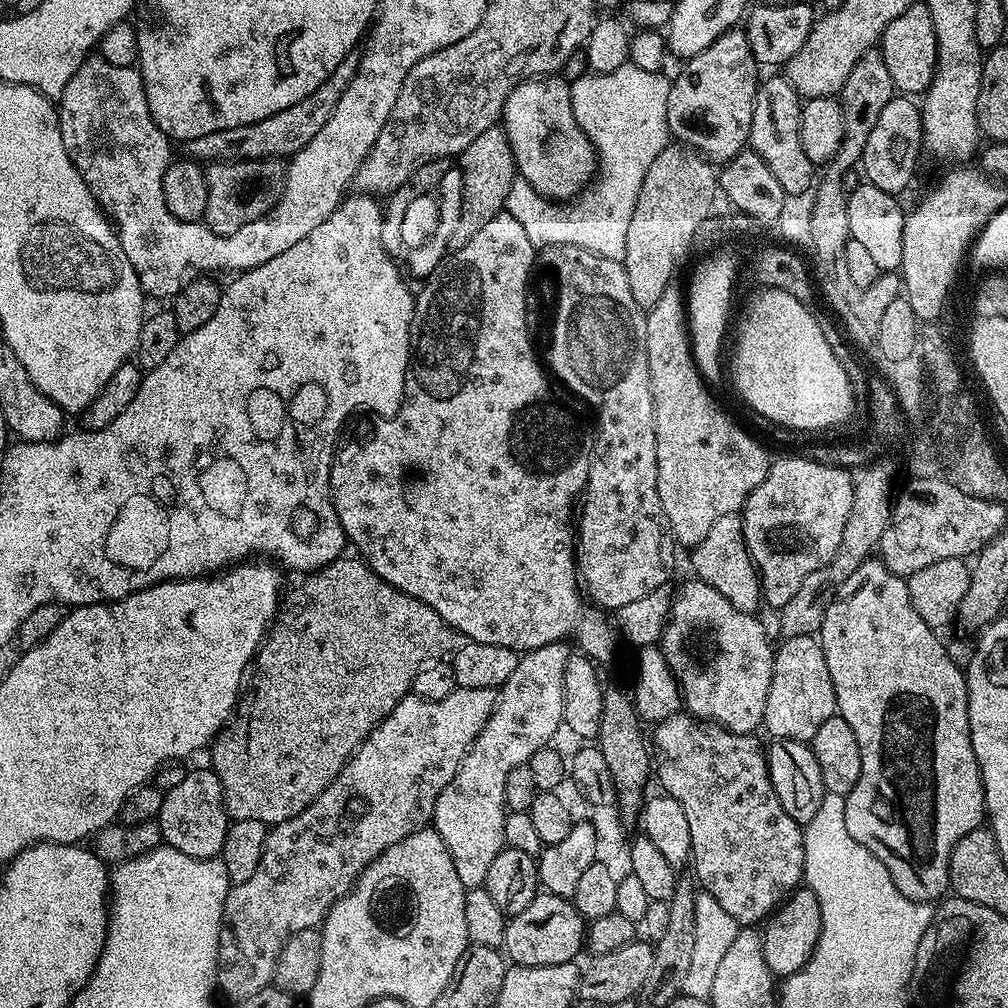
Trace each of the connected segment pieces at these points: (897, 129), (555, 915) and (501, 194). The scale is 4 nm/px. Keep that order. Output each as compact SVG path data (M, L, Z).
M904 94L893 95L892 100L886 102L874 131L866 141L862 176L867 183L878 186L878 190L901 194L916 176L916 163L922 157L924 146L924 117L921 105L912 100L915 99Z
M541 891L522 914L508 920L502 952L513 965L558 966L573 963L585 944L586 921L578 914L571 899Z
M503 127L482 130L482 134L478 134L478 138L474 138L474 142L470 142L470 146L460 153L458 167L464 176L464 189L454 244L456 248L461 248L470 242L470 238L474 238L474 234L478 234L478 230L482 230L482 226L486 226L486 222L490 222L490 218L505 211L507 194L518 179L516 156L512 153L512 143L508 141Z

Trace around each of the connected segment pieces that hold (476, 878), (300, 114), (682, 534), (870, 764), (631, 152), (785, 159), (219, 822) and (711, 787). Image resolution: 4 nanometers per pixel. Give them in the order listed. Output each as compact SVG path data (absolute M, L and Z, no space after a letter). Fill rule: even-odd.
M567 643L538 646L534 650L520 656L518 666L514 666L514 674L498 690L496 705L491 718L482 726L478 738L470 746L470 750L460 759L458 770L454 778L438 794L438 802L432 811L431 827L446 842L446 850L450 850L450 858L454 862L454 870L458 870L458 878L462 878L462 886L469 888L482 888L486 882L486 874L494 858L505 848L504 843L504 783L514 766L527 764L534 750L549 747L554 738L555 731L564 723L564 675L566 662L570 655Z
M355 55L347 56L338 62L338 70L314 90L302 102L294 102L294 106L286 106L286 110L278 110L278 114L270 114L270 118L262 118L262 122L250 122L246 126L230 126L230 130L214 130L214 134L202 134L202 138L187 141L187 155L197 162L238 162L239 160L274 160L291 158L298 150L330 122L330 114L334 114L334 106L338 106L338 98L346 94L350 82L356 73L358 63Z
M669 286L666 290L666 294L662 294L662 298L658 298L658 302L656 302L652 308L647 309L646 346L648 347L648 357L650 358L650 382L652 383L652 393L654 394L654 426L656 427L656 445L658 446L658 498L662 498L662 510L670 522L672 533L676 536L677 545L684 547L685 544L685 549L691 550L702 542L702 538L706 538L706 534L710 534L710 526L714 526L714 522L718 522L718 518L737 515L737 513L743 509L746 498L766 478L770 455L768 456L767 450L764 449L750 433L743 432L743 430L712 401L712 396L708 393L711 392L709 385L704 383L700 372L696 368L694 358L692 357L692 340L688 336L686 296L681 289L679 292L676 286Z
M870 558L862 562L862 566L858 566L858 570L854 570L854 574L846 578L846 582L842 582L842 586L825 612L818 633L820 645L826 654L826 666L830 666L830 682L834 682L836 711L839 716L846 718L850 730L854 730L854 738L858 738L858 750L862 750L862 774L858 774L858 782L854 790L850 790L850 794L844 797L846 830L850 830L850 838L854 838L854 842L866 846L866 850L870 850L870 854L874 854L874 858L878 858L878 862L882 862L882 866L890 870L890 878L894 878L894 886L898 886L898 890L902 890L906 898L923 904L932 904L949 895L950 854L954 846L958 846L958 842L966 834L970 834L970 830L981 827L986 820L982 778L978 770L978 760L974 758L974 746L970 742L966 672L961 665L959 668L952 661L947 646L936 636L939 636L937 629L926 626L926 622L922 622L922 618L918 615L918 610L914 610L914 602L910 602L907 579L903 576L895 576L879 558Z
M627 62L614 71L586 72L586 75L571 81L572 113L596 148L598 159L593 180L568 200L568 208L588 212L584 220L592 220L592 200L596 200L596 212L600 212L600 200L604 200L604 208L608 208L608 204L616 204L616 196L620 196L620 204L624 204L624 188L632 188L632 203L637 204L643 178L672 138L668 128L671 79L664 75L642 70Z
M787 75L772 76L761 79L756 89L756 101L754 102L754 114L750 122L750 134L748 144L751 151L757 152L770 166L770 174L778 178L778 186L789 197L800 196L808 187L813 187L817 179L817 169L806 158L806 150L802 150L802 134L800 133L800 109L802 98L794 90Z
M208 766L196 768L193 772L185 771L182 782L164 792L158 819L160 834L167 847L182 850L182 854L190 854L190 858L217 859L226 842L230 823L229 814L224 808L224 795L218 774Z
M691 714L666 718L650 732L654 772L660 775L664 787L661 789L682 806L686 823L690 825L690 864L696 867L695 879L740 926L756 926L767 921L804 879L804 829L782 810L782 802L778 802L778 794L774 794L770 782L765 745L760 745L756 738L698 720Z

